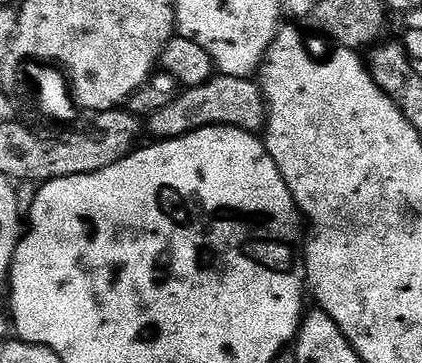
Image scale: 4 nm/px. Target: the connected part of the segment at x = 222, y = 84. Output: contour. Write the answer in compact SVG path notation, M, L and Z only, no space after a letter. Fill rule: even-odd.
M216 75L201 83L201 87L179 91L171 103L146 118L145 129L155 136L152 138L172 141L174 137L184 137L210 125L224 125L259 135L266 124L267 101L252 78Z

